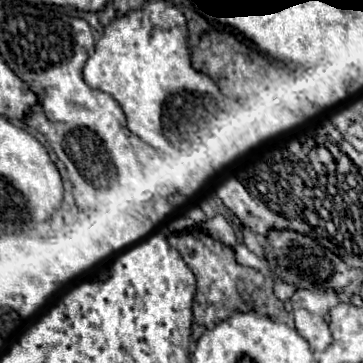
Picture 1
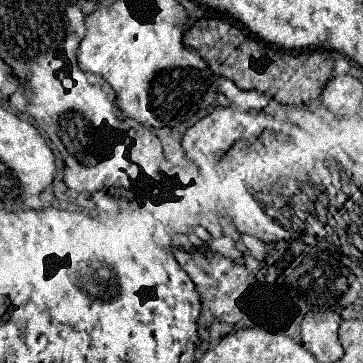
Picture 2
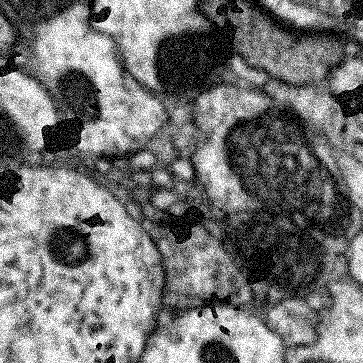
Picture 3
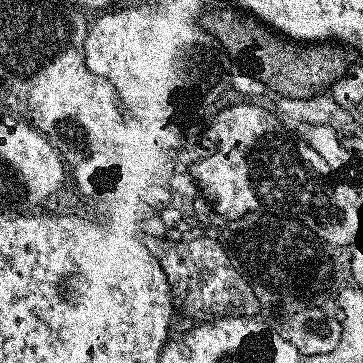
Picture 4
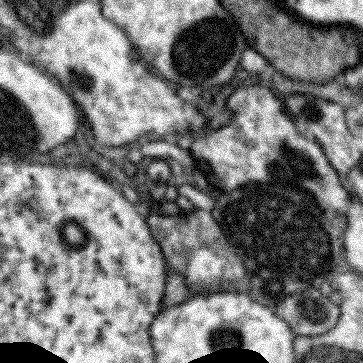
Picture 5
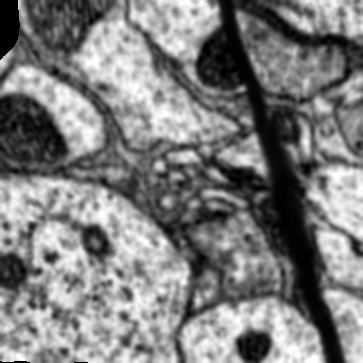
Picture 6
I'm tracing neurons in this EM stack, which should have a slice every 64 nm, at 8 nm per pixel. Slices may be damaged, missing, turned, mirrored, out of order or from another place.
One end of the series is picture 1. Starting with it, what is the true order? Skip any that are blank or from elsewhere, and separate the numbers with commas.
1, 2, 3, 4, 5, 6

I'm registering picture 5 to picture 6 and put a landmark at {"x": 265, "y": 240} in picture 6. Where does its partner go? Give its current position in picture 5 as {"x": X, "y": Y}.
{"x": 221, "y": 239}

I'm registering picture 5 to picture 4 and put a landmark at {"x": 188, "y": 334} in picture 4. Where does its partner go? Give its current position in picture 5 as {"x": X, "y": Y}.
{"x": 182, "y": 308}

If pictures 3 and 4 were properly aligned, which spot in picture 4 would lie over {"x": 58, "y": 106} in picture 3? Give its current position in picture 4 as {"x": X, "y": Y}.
{"x": 56, "y": 151}

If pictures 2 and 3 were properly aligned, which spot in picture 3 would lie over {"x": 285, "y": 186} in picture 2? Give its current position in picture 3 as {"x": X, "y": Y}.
{"x": 265, "y": 170}

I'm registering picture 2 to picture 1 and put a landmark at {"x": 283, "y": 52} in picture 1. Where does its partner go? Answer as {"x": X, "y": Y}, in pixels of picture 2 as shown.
{"x": 274, "y": 35}

